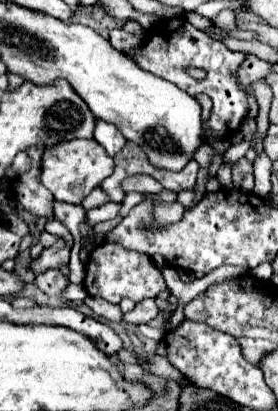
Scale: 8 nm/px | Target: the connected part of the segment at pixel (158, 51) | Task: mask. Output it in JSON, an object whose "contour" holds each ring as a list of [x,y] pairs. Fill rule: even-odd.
{"contour":[[[180,18],[160,22],[146,36],[148,36],[146,46],[142,50],[132,52],[132,60],[138,62],[142,70],[158,74],[164,80],[170,80],[172,84],[186,90],[188,94],[200,94],[200,92],[208,94],[214,104],[208,120],[210,128],[222,138],[228,138],[230,134],[234,134],[240,128],[240,122],[244,120],[244,114],[246,114],[246,96],[244,92],[238,90],[236,78],[234,78],[238,66],[242,64],[242,60],[246,60],[246,54],[228,50],[222,42],[210,40],[200,30],[194,30],[190,22]],[[186,68],[200,68],[206,72],[206,76],[202,80],[196,80],[186,72]]]}

